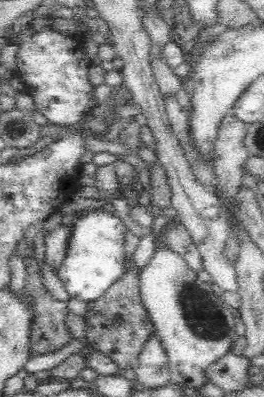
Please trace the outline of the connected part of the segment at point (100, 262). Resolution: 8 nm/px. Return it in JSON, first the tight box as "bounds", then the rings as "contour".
{"bounds":[57,210,125,302],"contour":[[[92,210],[75,221],[73,238],[65,260],[57,269],[70,298],[81,302],[93,302],[103,296],[125,272],[125,224],[119,217],[101,210]]]}

